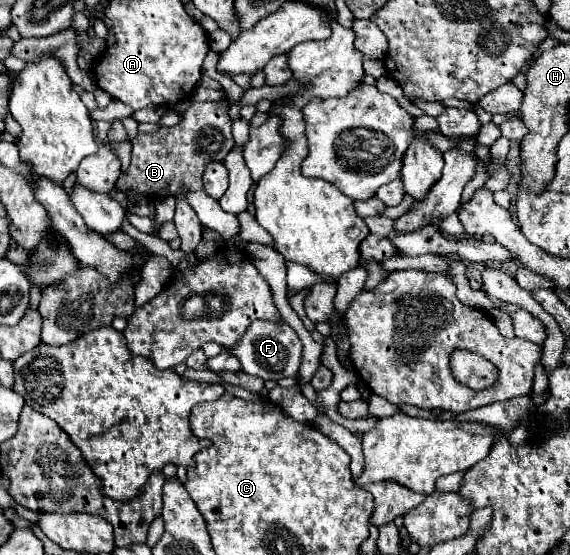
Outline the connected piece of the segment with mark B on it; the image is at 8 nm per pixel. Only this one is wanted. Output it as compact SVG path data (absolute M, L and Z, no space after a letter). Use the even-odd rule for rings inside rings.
M193 101L185 111L185 119L173 127L161 127L155 133L137 135L131 145L131 165L125 175L119 177L119 191L141 193L153 199L169 197L181 191L181 187L189 191L199 191L203 187L201 175L209 161L223 161L225 155L235 145L231 135L231 117L227 113L227 101Z

